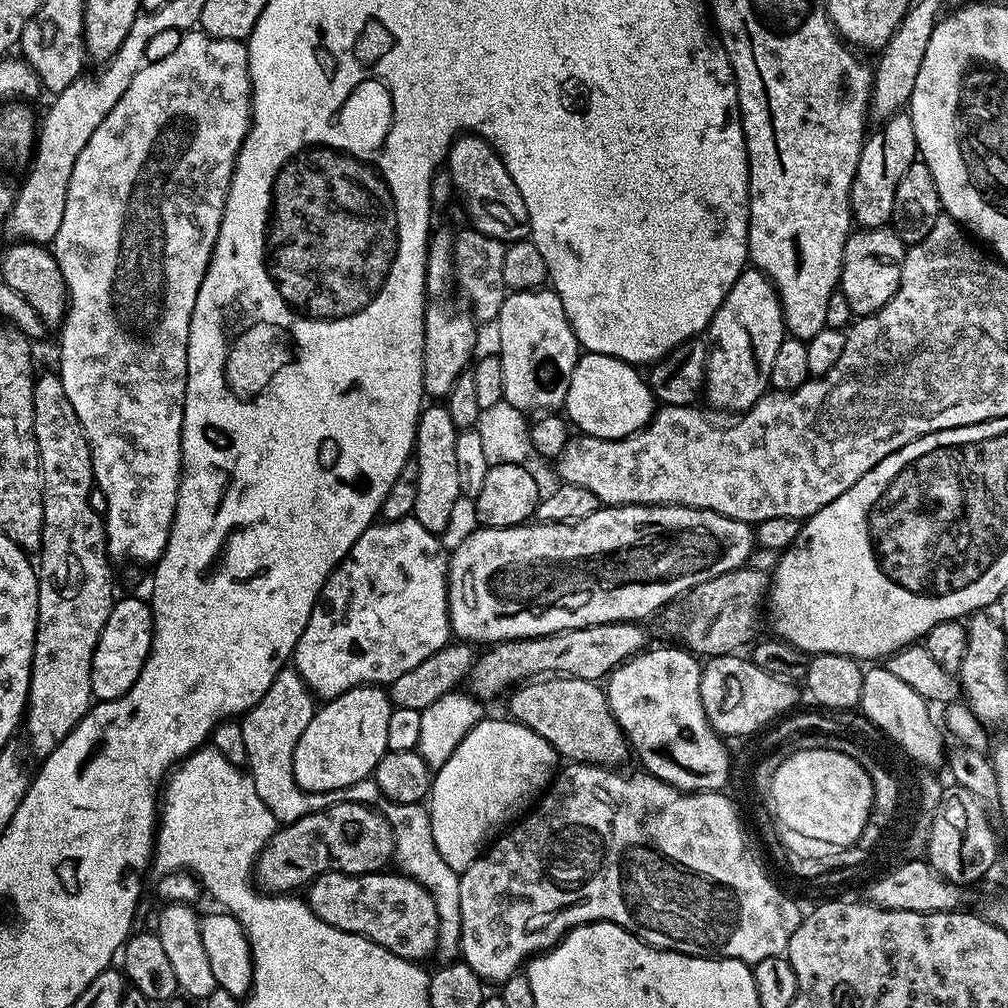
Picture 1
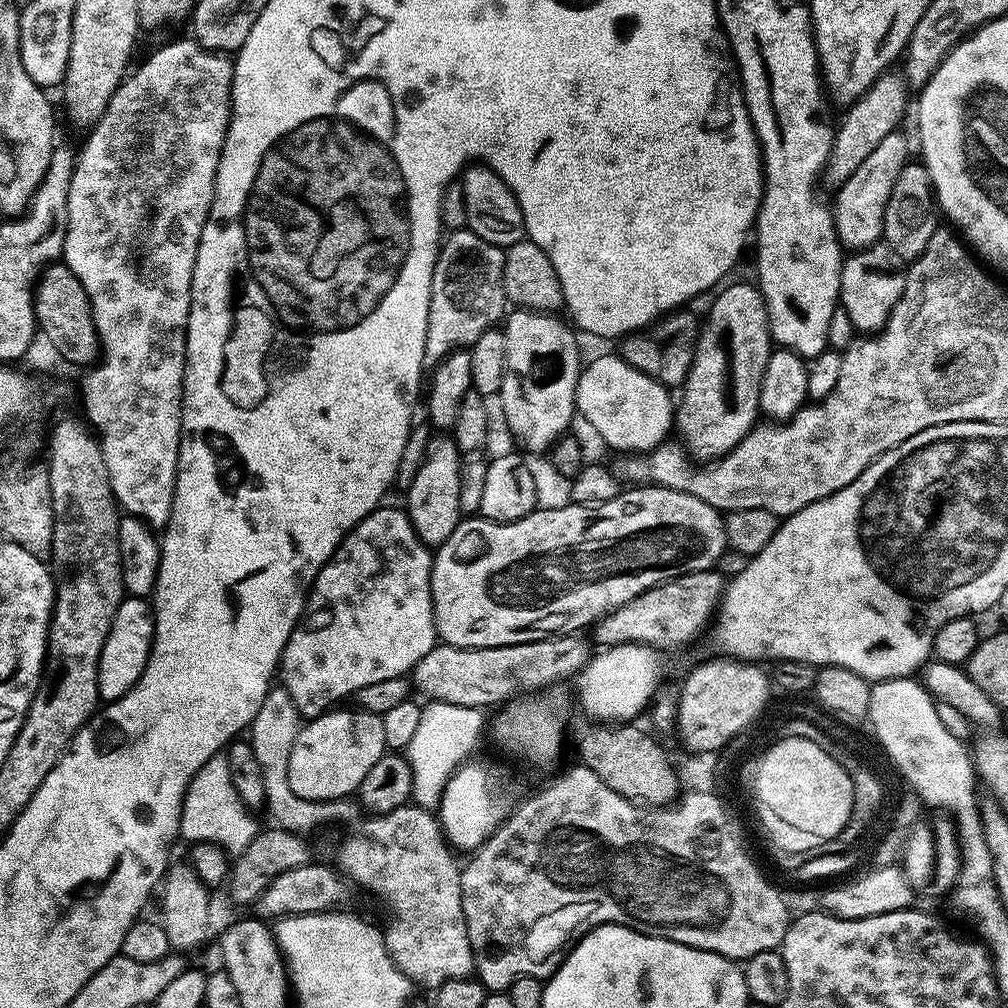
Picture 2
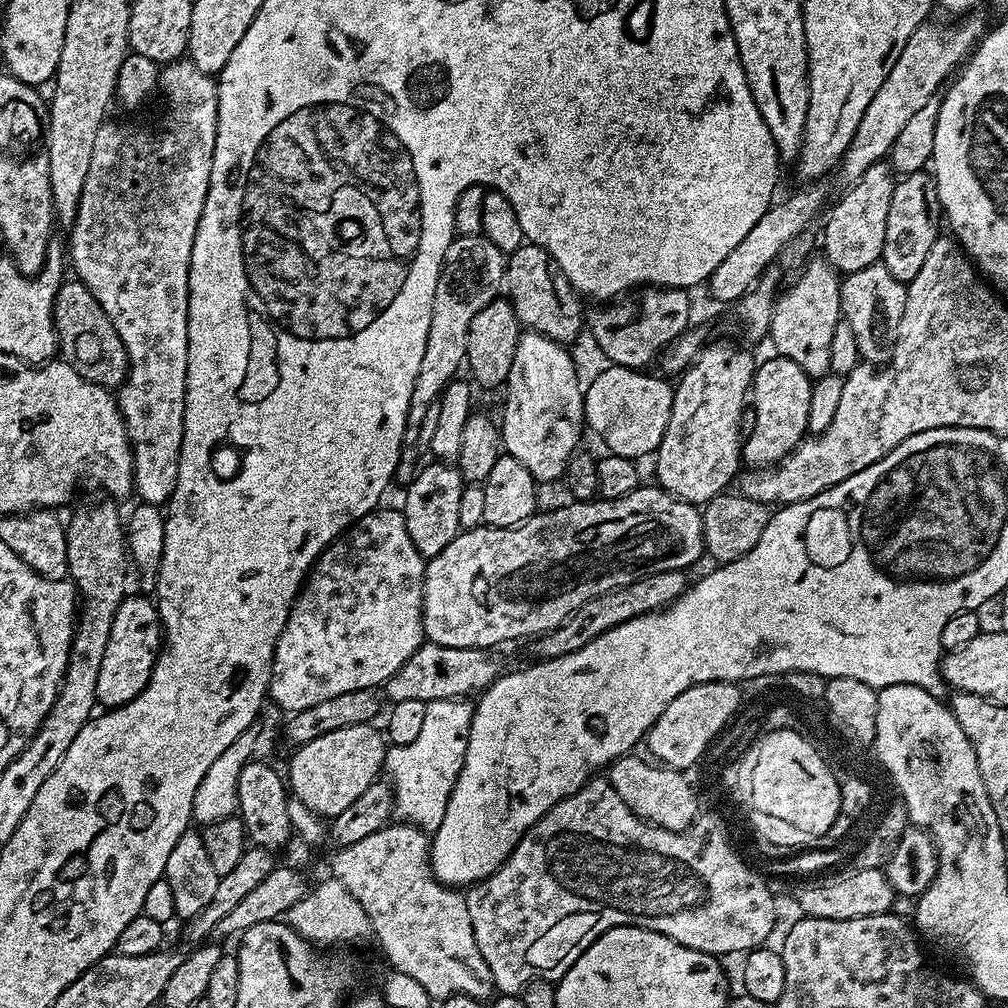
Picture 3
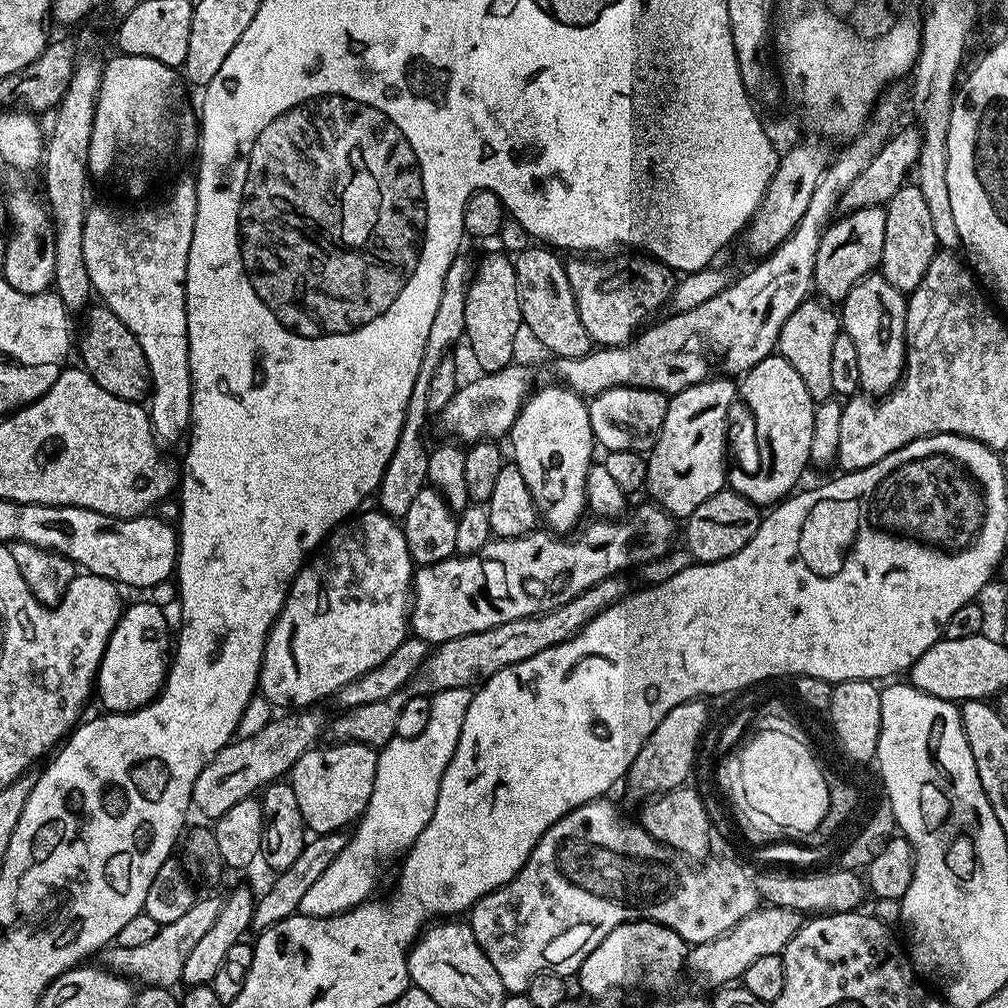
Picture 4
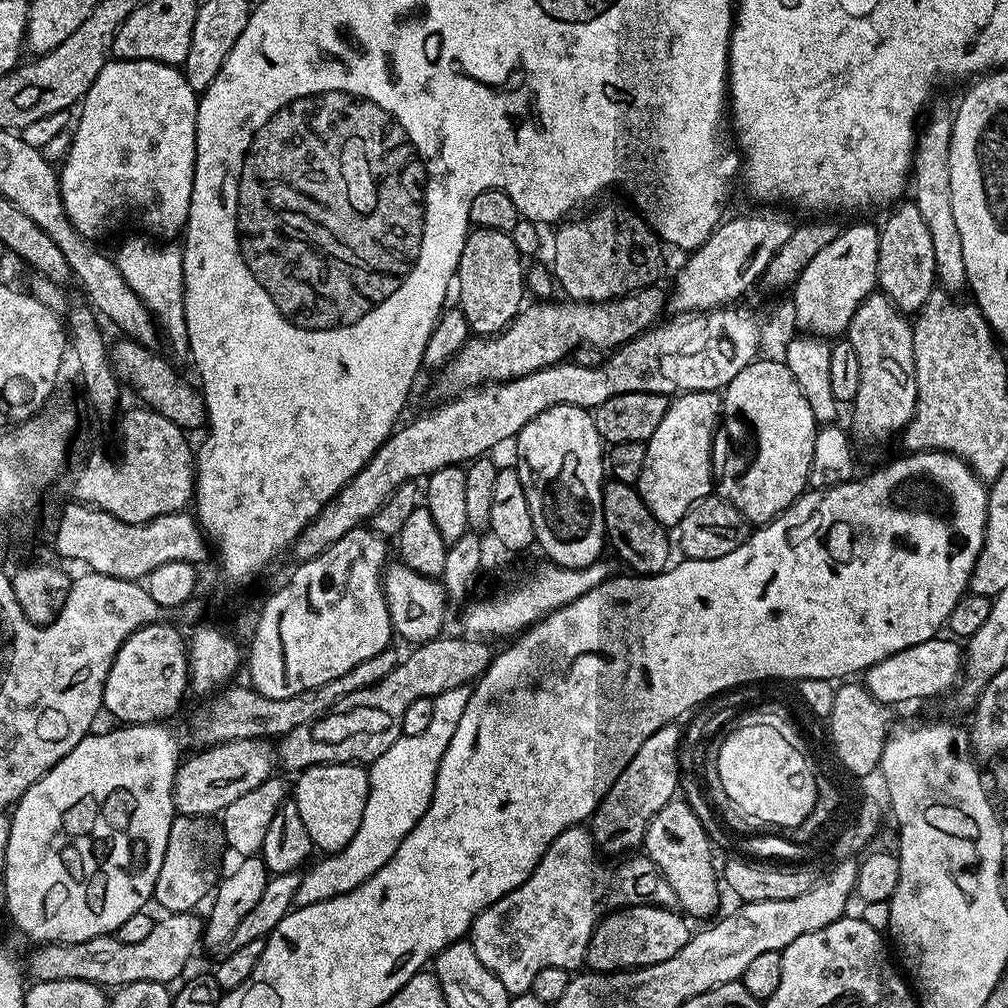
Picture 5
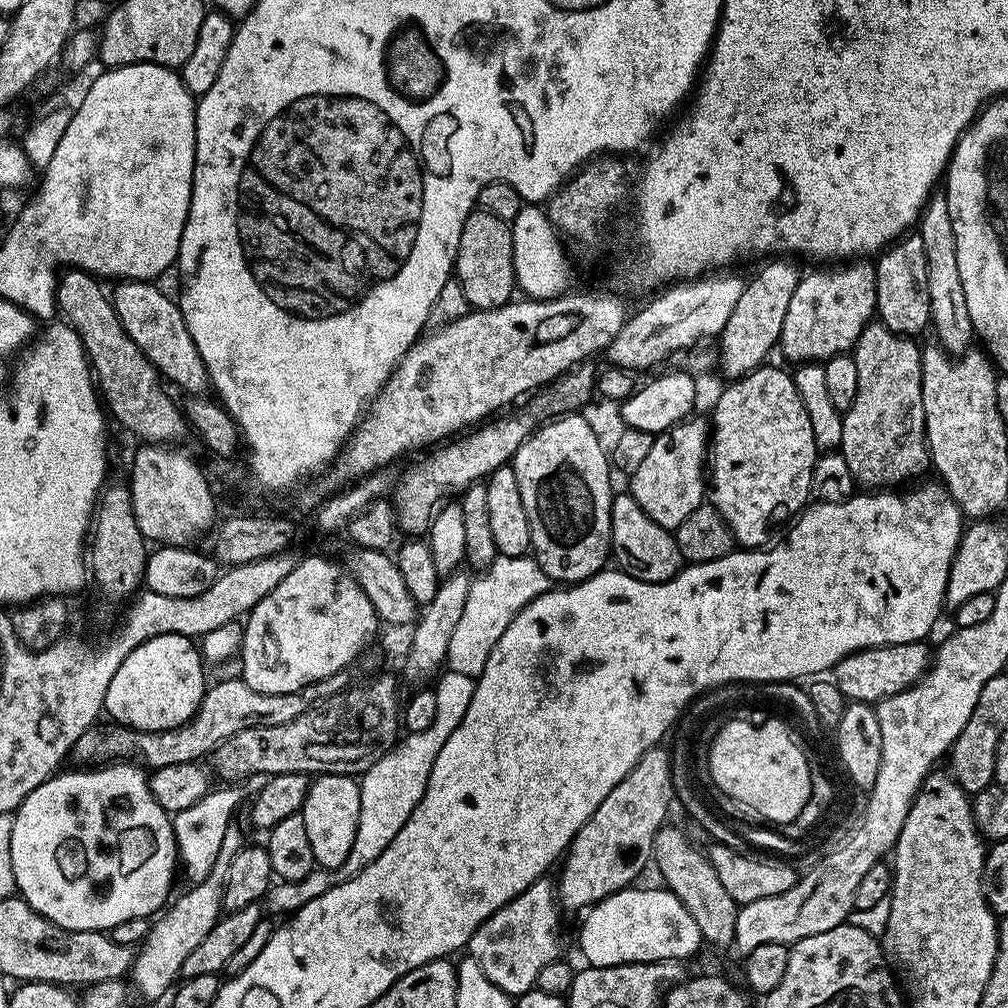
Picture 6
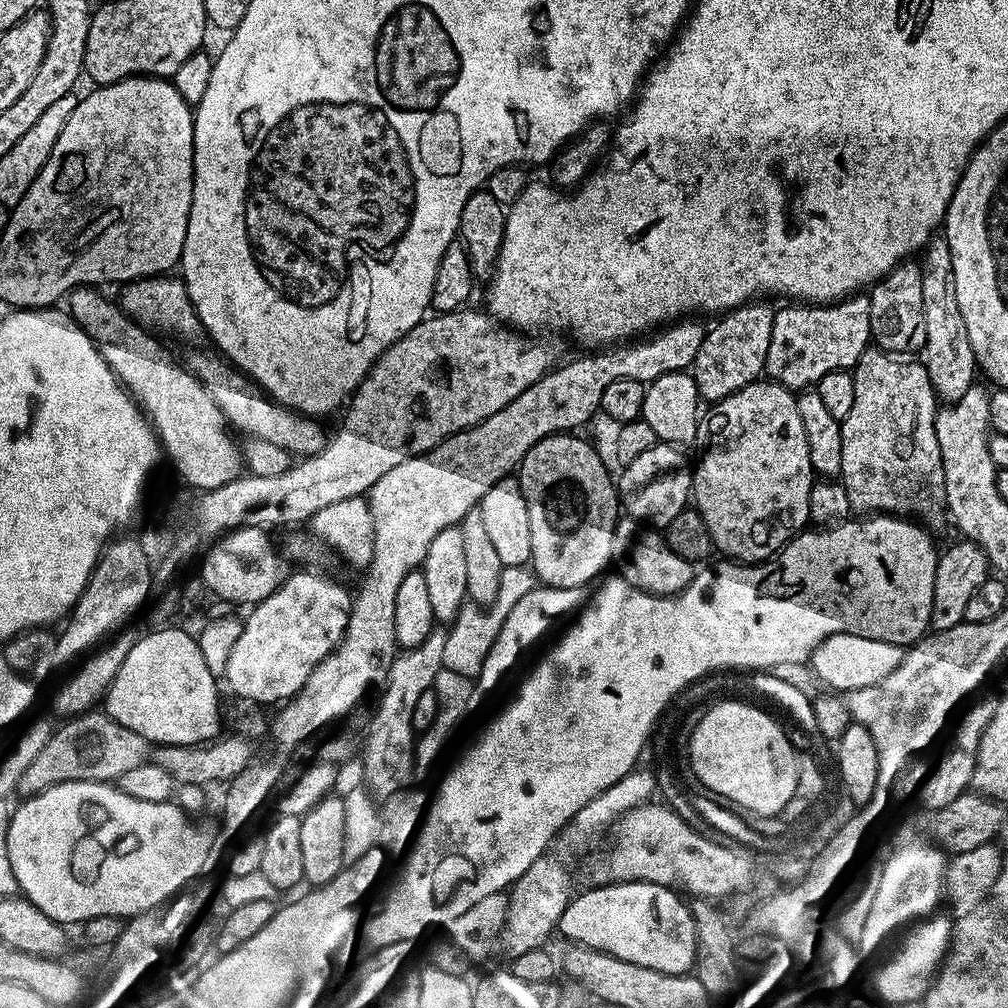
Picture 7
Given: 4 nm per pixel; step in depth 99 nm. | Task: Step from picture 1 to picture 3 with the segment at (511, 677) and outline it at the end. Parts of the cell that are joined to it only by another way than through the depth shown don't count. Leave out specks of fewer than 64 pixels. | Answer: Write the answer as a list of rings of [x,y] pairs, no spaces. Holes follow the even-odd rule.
[[[425,642],[418,650],[414,650],[414,654],[406,658],[404,665],[382,685],[383,695],[385,697],[388,695],[392,704],[398,702],[428,704],[432,700],[475,697],[489,688],[496,677],[501,675],[502,667],[500,668],[499,662],[492,655],[491,651],[482,648],[451,648]]]

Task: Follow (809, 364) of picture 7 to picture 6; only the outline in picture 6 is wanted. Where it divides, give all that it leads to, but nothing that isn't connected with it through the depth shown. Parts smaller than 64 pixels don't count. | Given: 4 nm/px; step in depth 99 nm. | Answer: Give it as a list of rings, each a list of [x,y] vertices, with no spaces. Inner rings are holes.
[[[857,258],[851,262],[841,263],[839,266],[824,266],[821,272],[812,272],[801,275],[800,281],[797,284],[797,289],[791,295],[790,306],[787,307],[786,318],[783,319],[781,336],[778,343],[778,352],[781,352],[788,360],[793,360],[793,365],[799,366],[801,364],[814,364],[823,362],[834,358],[835,356],[842,356],[851,353],[855,348],[858,338],[862,334],[862,330],[868,324],[873,323],[876,316],[876,299],[878,298],[878,282],[876,281],[876,266],[875,263],[869,262],[864,258]]]

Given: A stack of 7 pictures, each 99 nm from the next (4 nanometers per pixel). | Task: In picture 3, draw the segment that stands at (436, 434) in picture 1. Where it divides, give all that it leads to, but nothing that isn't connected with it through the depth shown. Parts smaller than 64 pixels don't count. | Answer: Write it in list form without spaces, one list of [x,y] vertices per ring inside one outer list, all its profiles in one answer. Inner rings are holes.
[[[431,462],[419,469],[412,484],[407,485],[402,503],[406,534],[418,550],[418,554],[431,558],[442,554],[446,546],[461,532],[458,510],[462,503],[462,490],[466,481],[460,476],[460,469],[448,462]]]

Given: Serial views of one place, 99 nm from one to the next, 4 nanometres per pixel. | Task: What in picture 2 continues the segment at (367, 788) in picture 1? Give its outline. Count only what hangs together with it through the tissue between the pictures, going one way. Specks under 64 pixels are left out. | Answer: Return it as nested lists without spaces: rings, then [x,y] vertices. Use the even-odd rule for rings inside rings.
[[[282,686],[273,687],[266,694],[258,714],[250,725],[250,743],[258,763],[262,766],[262,778],[266,782],[266,812],[272,815],[271,823],[288,832],[296,832],[307,837],[308,832],[316,832],[327,824],[352,824],[359,816],[361,809],[351,799],[342,800],[307,800],[298,798],[294,790],[290,790],[290,778],[286,778],[286,766],[290,762],[290,746],[294,746],[294,738],[298,738],[302,727],[300,711],[294,706],[294,698]]]

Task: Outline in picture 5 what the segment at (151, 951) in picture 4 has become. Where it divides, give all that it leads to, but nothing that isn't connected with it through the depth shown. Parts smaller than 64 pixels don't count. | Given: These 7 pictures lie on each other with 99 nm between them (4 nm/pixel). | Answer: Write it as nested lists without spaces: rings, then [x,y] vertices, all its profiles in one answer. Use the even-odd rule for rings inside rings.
[[[195,911],[161,915],[162,918],[156,920],[154,930],[150,930],[143,942],[118,942],[115,934],[109,934],[77,944],[42,944],[33,947],[32,957],[28,960],[28,968],[32,971],[31,979],[81,980],[101,985],[108,990],[118,989],[126,982],[162,982],[171,985],[172,980],[179,981],[185,975],[184,967],[187,966],[188,959],[195,954],[196,947],[201,947],[202,920],[196,916],[198,915]]]

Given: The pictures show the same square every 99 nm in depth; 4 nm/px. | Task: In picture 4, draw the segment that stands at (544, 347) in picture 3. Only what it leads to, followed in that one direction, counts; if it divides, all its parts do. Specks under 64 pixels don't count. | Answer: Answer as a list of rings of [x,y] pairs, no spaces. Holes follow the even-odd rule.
[[[551,383],[545,388],[537,387],[522,406],[510,433],[510,460],[522,470],[539,519],[543,523],[545,520],[553,533],[572,534],[586,516],[586,474],[594,462],[594,437],[585,397]]]

